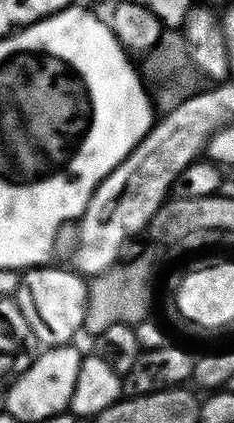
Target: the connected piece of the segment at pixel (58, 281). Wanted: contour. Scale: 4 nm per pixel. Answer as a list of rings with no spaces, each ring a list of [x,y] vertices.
[[[43,265],[21,272],[16,292],[16,302],[24,321],[28,323],[28,329],[32,329],[35,340],[46,347],[60,347],[71,342],[70,339],[77,331],[83,330],[82,322],[86,312],[86,288],[87,280],[77,270],[65,271],[62,267],[55,265]]]

